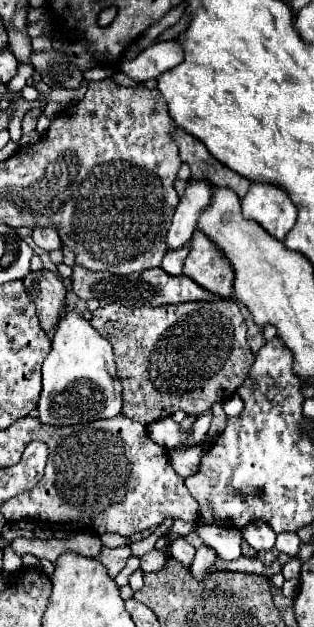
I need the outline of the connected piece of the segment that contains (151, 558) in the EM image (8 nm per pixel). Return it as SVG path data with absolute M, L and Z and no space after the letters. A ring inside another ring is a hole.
M153 549L153 551L149 551L149 553L145 553L145 555L141 557L141 569L143 569L145 573L149 573L149 571L159 571L159 569L165 565L165 561L167 561L167 555L165 555L163 551Z

